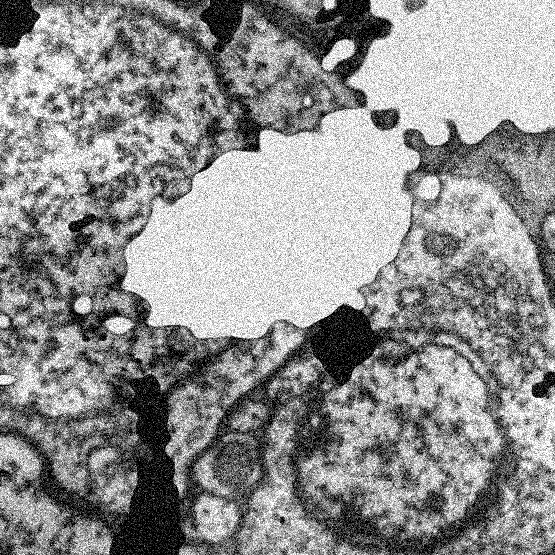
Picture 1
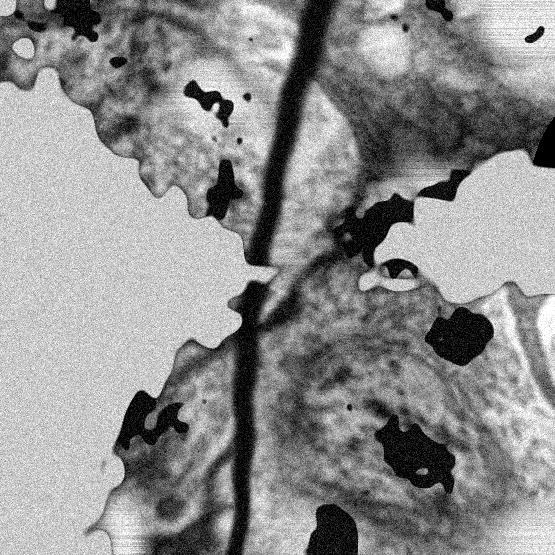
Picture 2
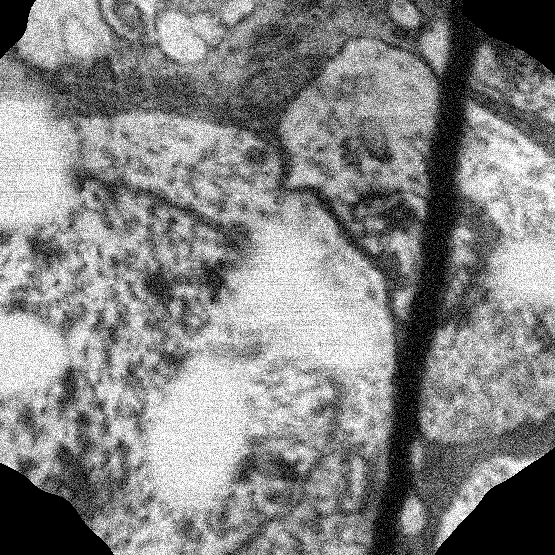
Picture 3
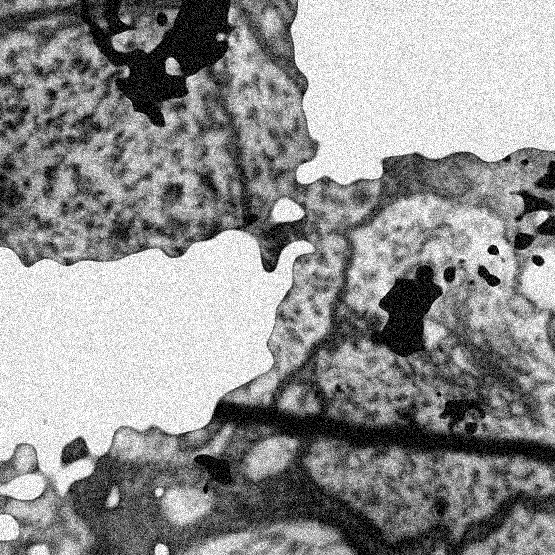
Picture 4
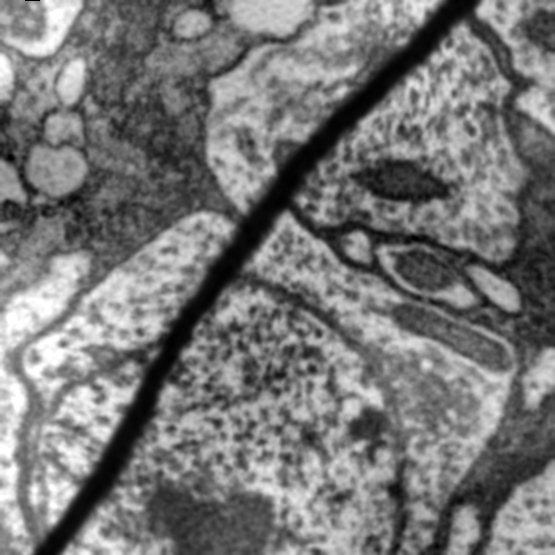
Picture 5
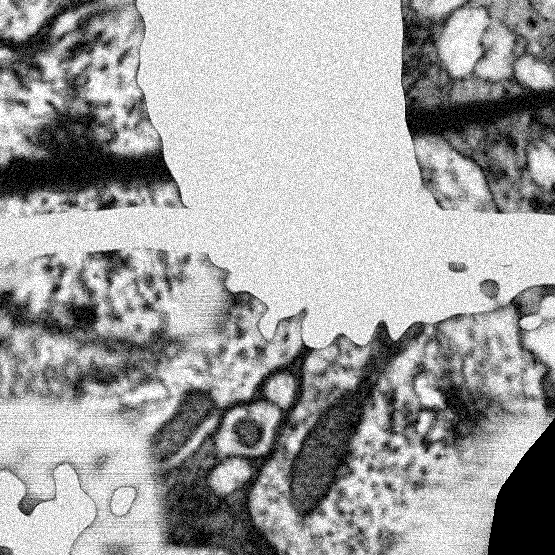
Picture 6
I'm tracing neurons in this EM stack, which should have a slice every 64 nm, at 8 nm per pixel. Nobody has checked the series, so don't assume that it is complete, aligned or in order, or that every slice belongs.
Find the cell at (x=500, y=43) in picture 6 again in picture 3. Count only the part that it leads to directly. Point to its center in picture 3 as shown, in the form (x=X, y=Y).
(x=205, y=28)

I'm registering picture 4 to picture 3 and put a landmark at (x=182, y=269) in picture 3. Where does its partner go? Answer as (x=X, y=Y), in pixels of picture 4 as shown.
(x=198, y=205)

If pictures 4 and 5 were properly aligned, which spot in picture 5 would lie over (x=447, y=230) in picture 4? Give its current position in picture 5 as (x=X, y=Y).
(x=234, y=126)

